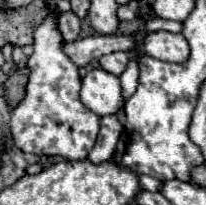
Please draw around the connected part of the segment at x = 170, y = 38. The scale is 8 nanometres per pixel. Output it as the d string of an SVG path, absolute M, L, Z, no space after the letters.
M155 31L147 37L143 51L155 59L169 63L185 63L189 59L189 45L181 33Z

